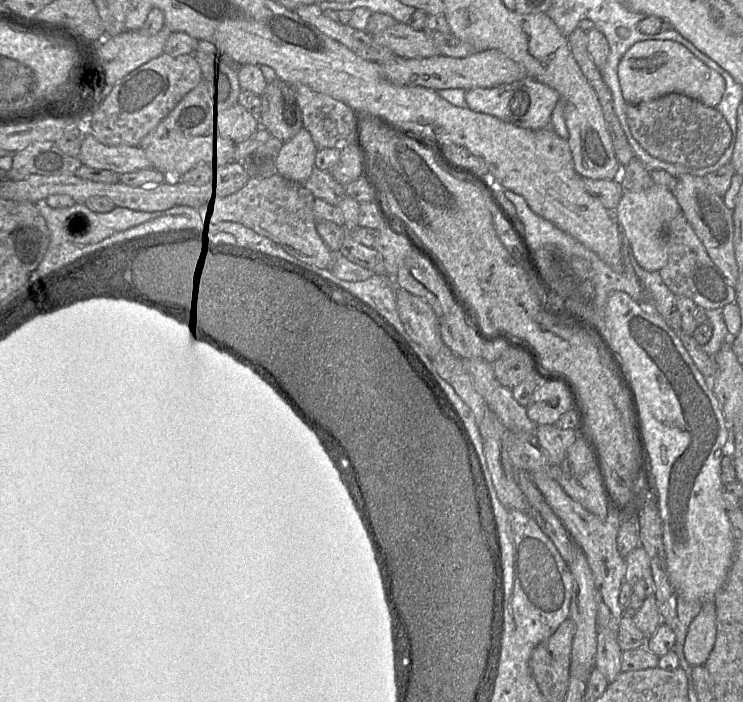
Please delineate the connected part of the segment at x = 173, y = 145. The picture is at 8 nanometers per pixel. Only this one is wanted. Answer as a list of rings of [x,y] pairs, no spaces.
[[[203,77],[200,83],[188,92],[181,101],[170,111],[159,124],[152,129],[140,142],[138,146],[108,146],[99,142],[95,136],[88,133],[82,142],[79,159],[82,164],[95,168],[114,170],[120,174],[129,171],[140,170],[153,166],[165,175],[166,183],[176,183],[177,177],[192,170],[200,164],[211,164],[215,159],[226,158],[229,160],[233,142],[227,139],[221,131],[220,123],[213,121],[213,103],[209,97],[209,89],[206,85],[206,78]]]

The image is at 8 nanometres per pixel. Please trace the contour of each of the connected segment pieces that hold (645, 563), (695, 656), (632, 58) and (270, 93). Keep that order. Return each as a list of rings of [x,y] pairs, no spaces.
[[[638,546],[625,560],[626,573],[624,581],[630,585],[633,593],[643,601],[654,595],[654,582],[649,558],[645,550]]]
[[[714,599],[702,604],[690,623],[684,643],[684,655],[691,666],[703,666],[716,640],[716,606]]]
[[[642,40],[633,44],[618,64],[618,77],[627,104],[650,101],[669,93],[679,93],[716,107],[725,92],[724,78],[705,65],[684,45],[673,40]]]
[[[276,78],[267,83],[260,97],[259,124],[272,136],[287,142],[303,128],[293,85]]]

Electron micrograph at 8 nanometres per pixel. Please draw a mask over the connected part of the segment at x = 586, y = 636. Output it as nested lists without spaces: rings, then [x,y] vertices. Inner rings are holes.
[[[578,547],[569,569],[573,578],[573,591],[570,604],[570,619],[574,622],[575,632],[571,652],[570,676],[588,680],[591,670],[595,667],[597,651],[597,606],[595,600],[595,585],[592,571],[584,552]]]

